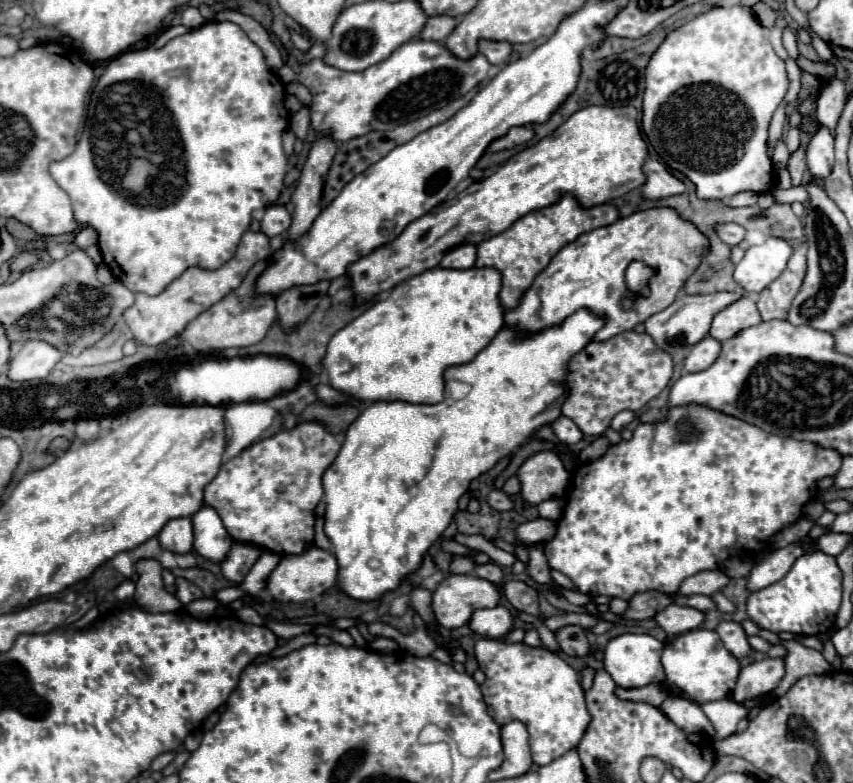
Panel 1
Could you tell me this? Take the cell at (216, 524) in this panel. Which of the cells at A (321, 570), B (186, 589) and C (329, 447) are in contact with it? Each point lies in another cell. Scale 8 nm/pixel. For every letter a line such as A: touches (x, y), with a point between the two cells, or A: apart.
A: apart
B: apart
C: touches (220, 520)

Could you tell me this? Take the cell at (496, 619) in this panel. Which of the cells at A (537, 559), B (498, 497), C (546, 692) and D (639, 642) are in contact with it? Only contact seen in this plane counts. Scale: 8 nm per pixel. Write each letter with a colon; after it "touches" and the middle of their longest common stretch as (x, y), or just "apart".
A: apart
B: apart
C: touches (490, 638)
D: apart

